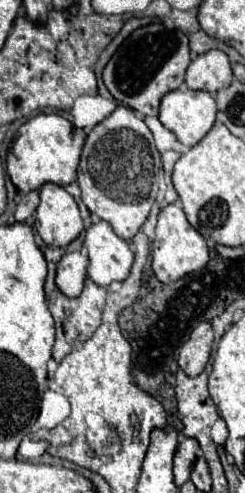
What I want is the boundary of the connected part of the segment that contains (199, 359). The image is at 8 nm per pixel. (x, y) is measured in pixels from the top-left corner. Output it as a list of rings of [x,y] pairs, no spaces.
[[[199,323],[193,329],[189,341],[181,347],[179,367],[185,373],[189,373],[189,377],[199,375],[211,357],[211,347],[213,347],[213,327],[211,323]]]

